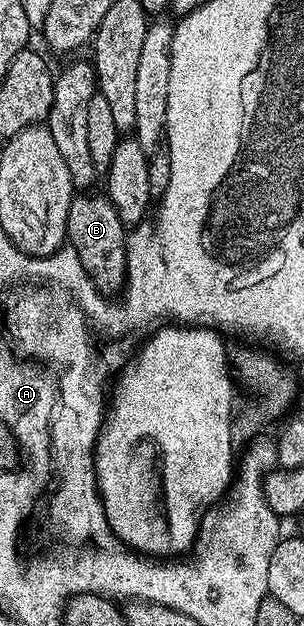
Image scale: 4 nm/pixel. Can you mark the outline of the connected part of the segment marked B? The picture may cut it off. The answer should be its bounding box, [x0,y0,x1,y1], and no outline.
[65,191,127,295]

